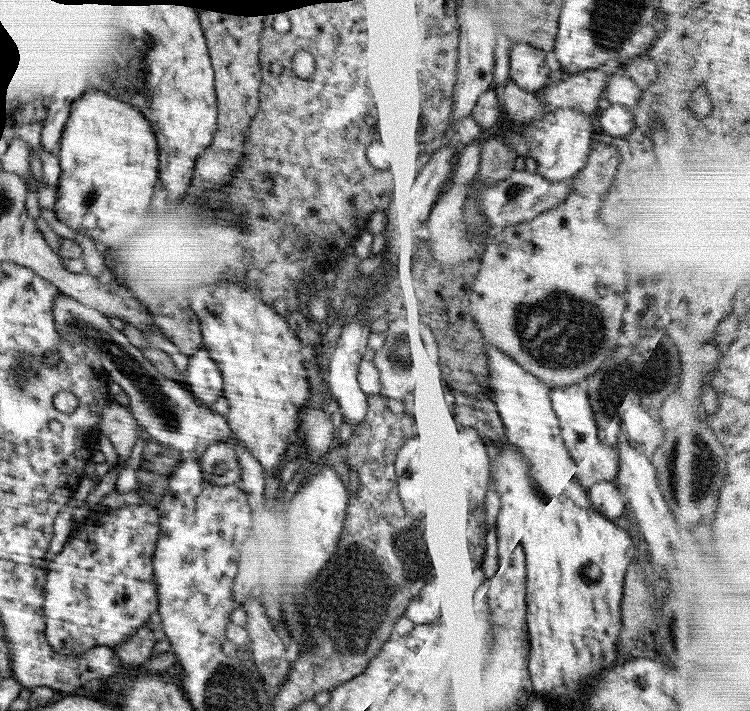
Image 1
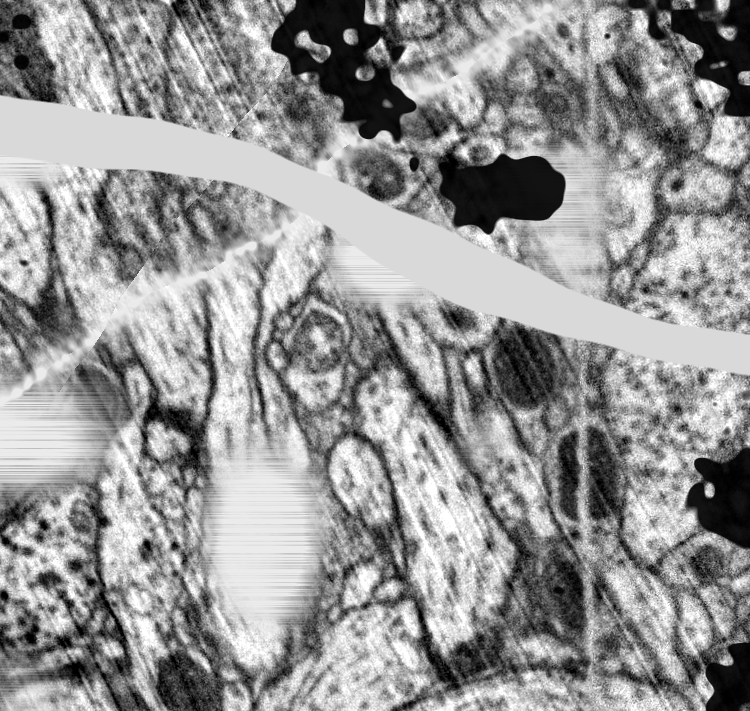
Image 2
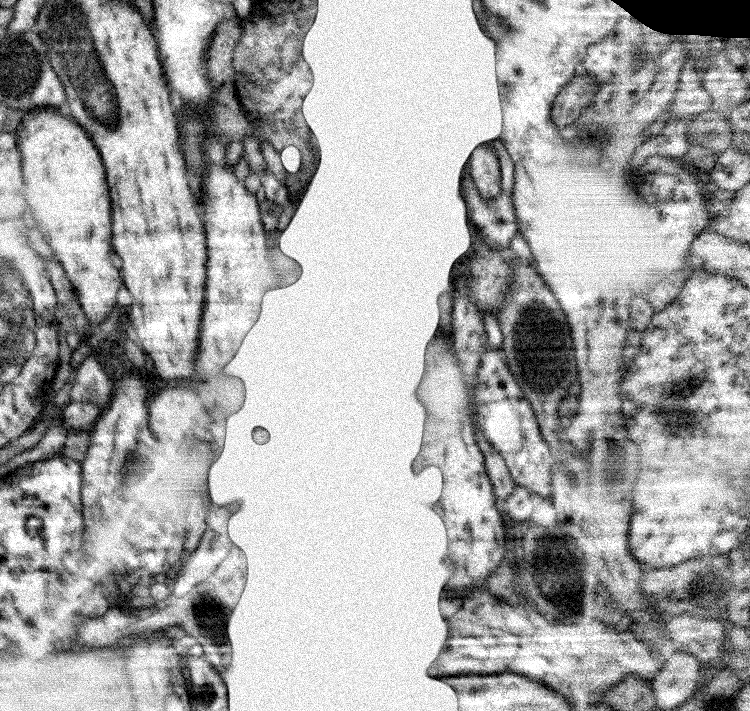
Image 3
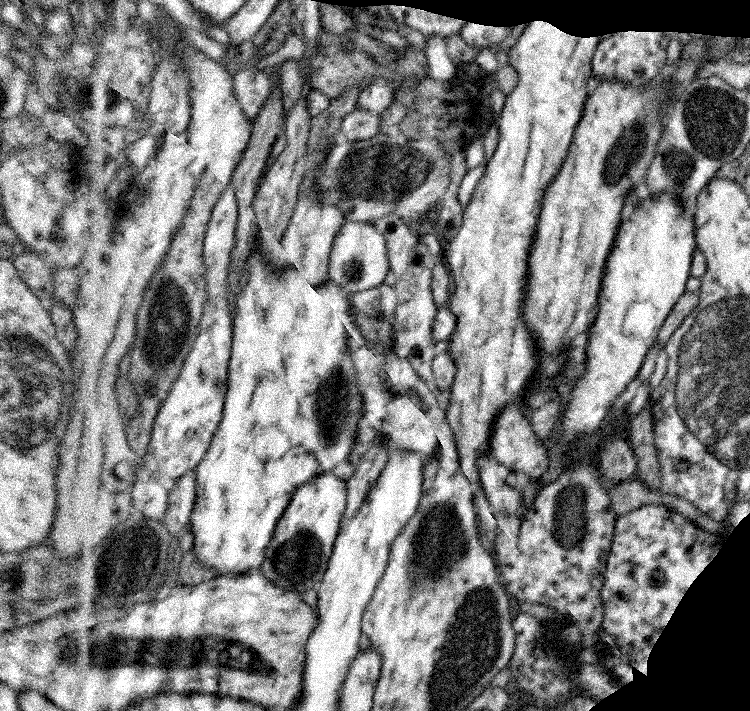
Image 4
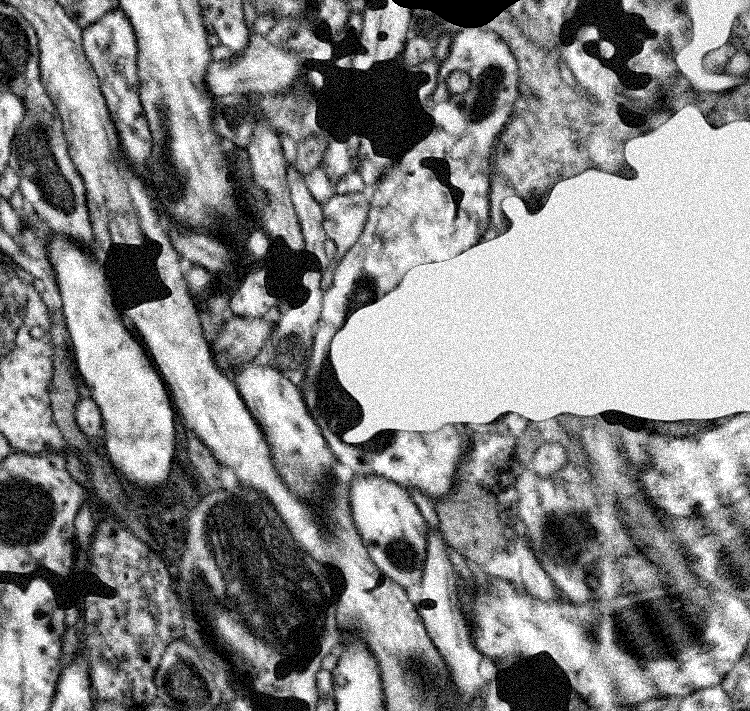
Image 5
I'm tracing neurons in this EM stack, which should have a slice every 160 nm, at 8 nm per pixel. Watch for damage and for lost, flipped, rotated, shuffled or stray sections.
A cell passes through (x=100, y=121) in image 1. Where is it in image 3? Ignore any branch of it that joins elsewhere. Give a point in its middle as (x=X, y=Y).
(x=65, y=185)

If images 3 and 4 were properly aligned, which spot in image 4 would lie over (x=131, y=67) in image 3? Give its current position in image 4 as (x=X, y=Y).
(x=597, y=113)

